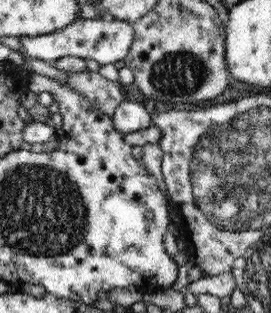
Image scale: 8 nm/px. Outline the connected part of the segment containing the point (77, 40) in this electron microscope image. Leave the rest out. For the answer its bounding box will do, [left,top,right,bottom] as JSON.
[18,17,135,65]

